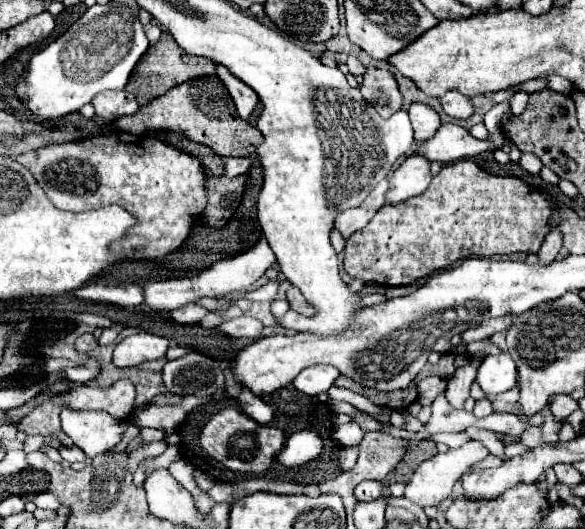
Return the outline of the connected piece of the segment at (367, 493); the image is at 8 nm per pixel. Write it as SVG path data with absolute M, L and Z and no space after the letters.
M365 480L361 484L357 484L355 488L355 498L357 500L363 500L363 502L369 502L373 498L379 498L385 490L385 484L383 482L371 482L371 480Z

